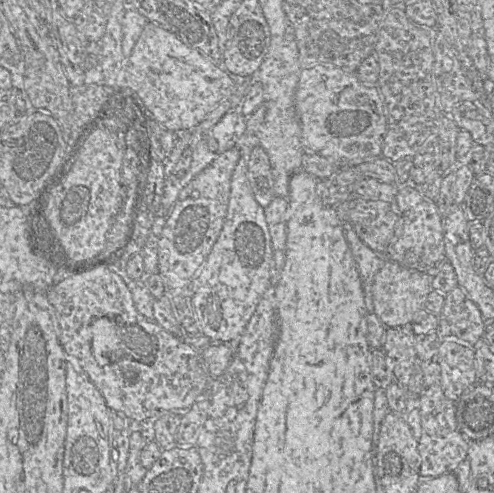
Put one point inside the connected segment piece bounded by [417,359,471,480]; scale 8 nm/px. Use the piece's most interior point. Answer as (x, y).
(442, 447)

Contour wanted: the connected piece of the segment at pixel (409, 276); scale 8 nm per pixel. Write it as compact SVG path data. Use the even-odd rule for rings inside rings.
M385 261L374 276L372 296L374 313L387 328L410 325L415 315L424 308L427 296L433 290L432 278L426 273Z

